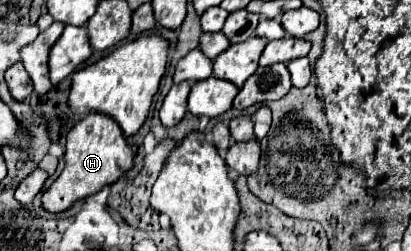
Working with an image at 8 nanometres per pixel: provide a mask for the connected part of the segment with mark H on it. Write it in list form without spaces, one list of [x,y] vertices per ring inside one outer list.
[[[92,114],[92,118],[82,118],[68,132],[64,158],[66,158],[66,166],[62,174],[42,194],[42,206],[52,214],[68,210],[74,202],[100,192],[104,186],[114,184],[128,170],[134,168],[134,154],[126,144],[126,138],[120,134],[120,126],[116,126],[112,118],[100,118],[100,114]]]

